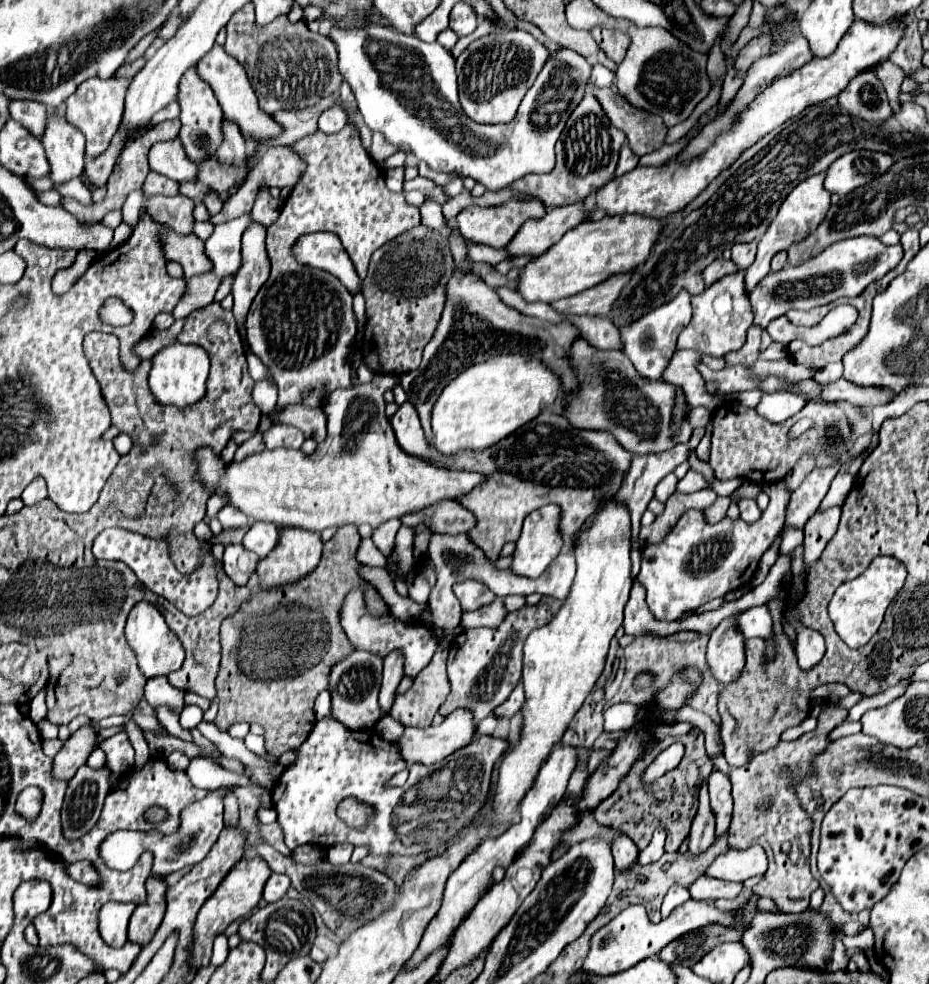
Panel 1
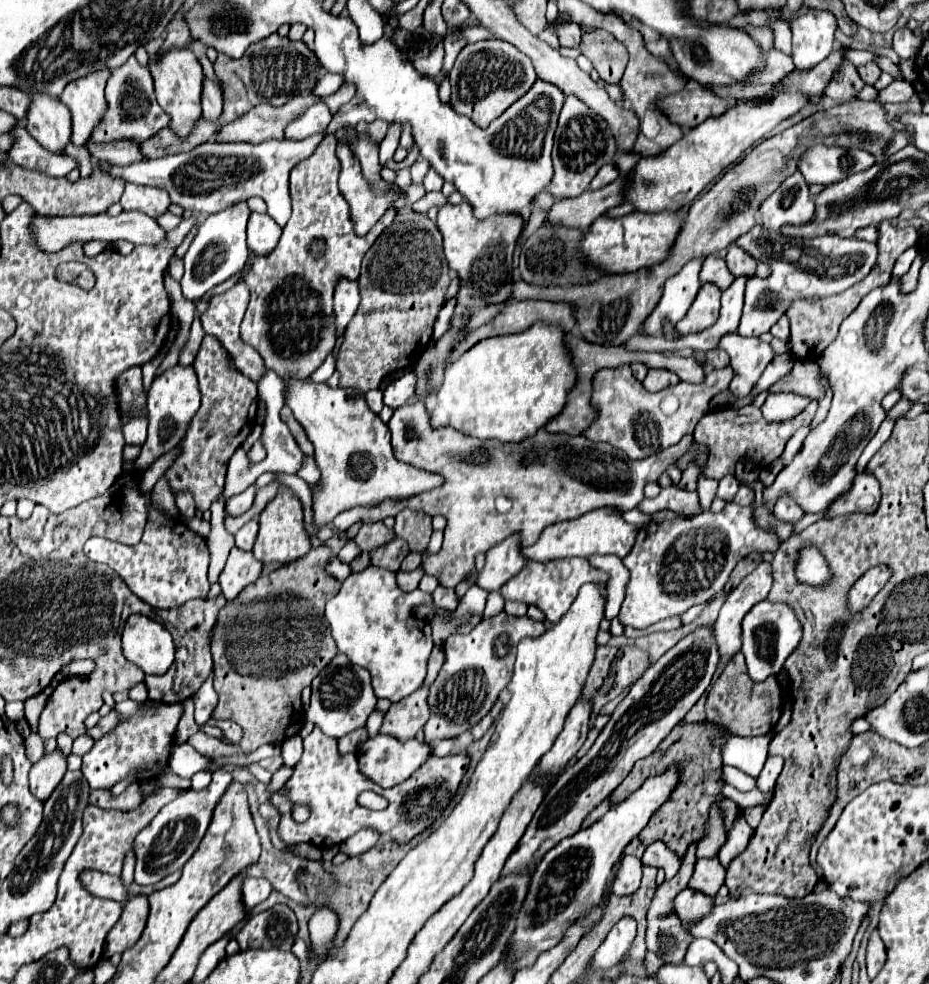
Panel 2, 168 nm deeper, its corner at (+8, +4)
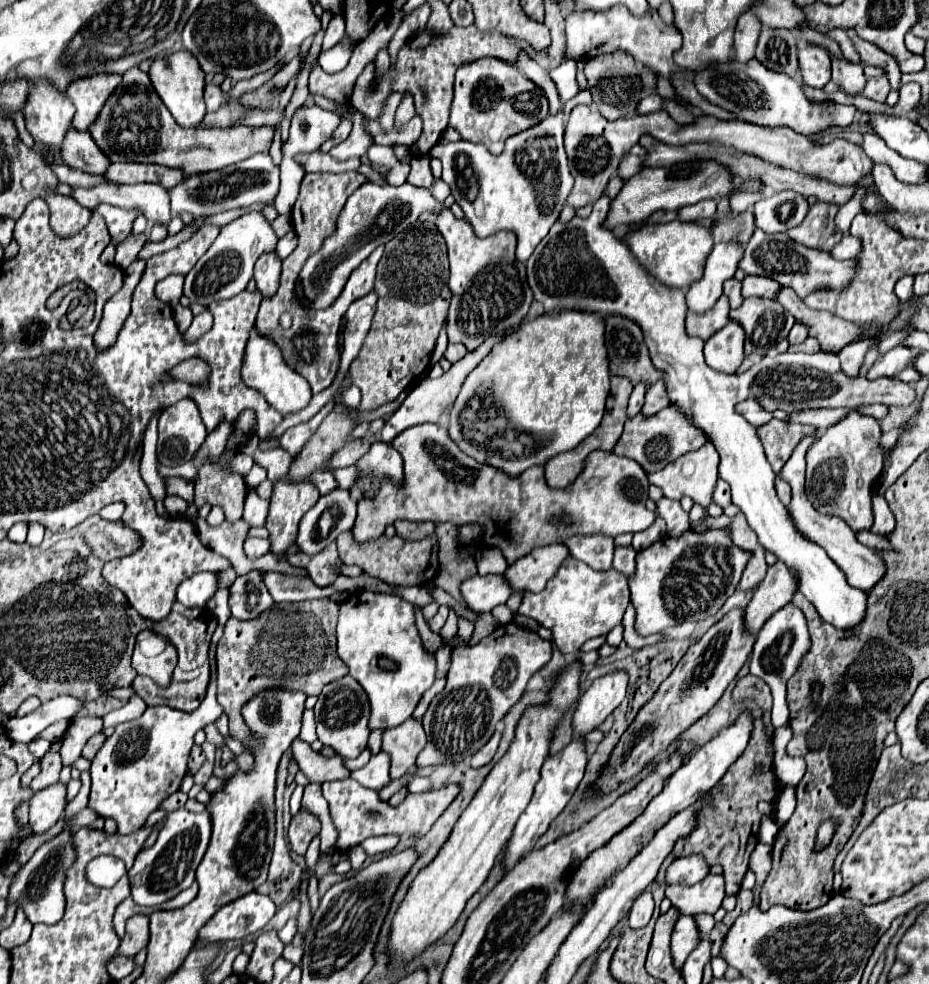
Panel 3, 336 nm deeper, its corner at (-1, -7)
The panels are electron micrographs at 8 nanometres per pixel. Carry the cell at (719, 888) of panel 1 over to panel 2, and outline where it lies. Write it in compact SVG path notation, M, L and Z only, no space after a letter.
M687 887L675 897L675 913L679 915L683 925L689 925L689 923L701 919L701 915L709 913L713 909L713 901L715 901L715 897Z

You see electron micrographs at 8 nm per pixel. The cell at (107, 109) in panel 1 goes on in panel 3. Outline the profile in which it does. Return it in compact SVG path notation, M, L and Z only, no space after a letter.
M94 74L90 78L72 82L66 88L66 96L76 106L72 126L76 130L88 130L90 122L94 122L94 116L98 116L98 110L102 110L104 102L120 82L122 76L118 74Z

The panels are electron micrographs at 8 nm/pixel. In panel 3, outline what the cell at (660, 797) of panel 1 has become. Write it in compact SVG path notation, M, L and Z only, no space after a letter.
M762 718L754 720L754 734L748 742L748 748L744 754L730 766L730 770L724 776L724 790L720 784L712 788L714 806L702 810L702 818L698 820L698 830L690 838L682 838L682 842L676 842L672 856L690 856L690 854L704 854L710 864L730 864L730 869L724 870L726 896L736 896L740 890L740 884L744 880L744 874L748 870L748 856L758 844L758 828L762 814L756 810L758 802L770 802L774 804L780 796L780 784L774 774L774 744L772 738L766 734L766 726Z

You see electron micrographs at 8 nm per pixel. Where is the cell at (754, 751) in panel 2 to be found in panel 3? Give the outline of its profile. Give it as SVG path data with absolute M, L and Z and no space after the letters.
M762 814L758 840L772 847L778 831L778 826L773 823L766 814Z

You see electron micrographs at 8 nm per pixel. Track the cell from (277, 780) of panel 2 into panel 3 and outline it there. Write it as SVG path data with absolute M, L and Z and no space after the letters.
M296 738L296 742L292 744L292 750L294 750L300 771L304 772L312 782L322 784L330 782L330 780L342 780L342 778L348 778L348 774L350 774L344 768L340 756L324 758L320 754L316 754L310 748L310 744L302 742L300 738Z

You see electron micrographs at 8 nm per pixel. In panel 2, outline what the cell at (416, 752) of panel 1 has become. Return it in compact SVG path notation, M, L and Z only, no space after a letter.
M379 733L365 741L365 745L359 749L359 755L361 755L361 771L365 771L369 779L381 783L381 787L393 787L405 781L413 771L417 771L431 757L431 745L425 741L417 741L415 737L403 743L393 735Z

